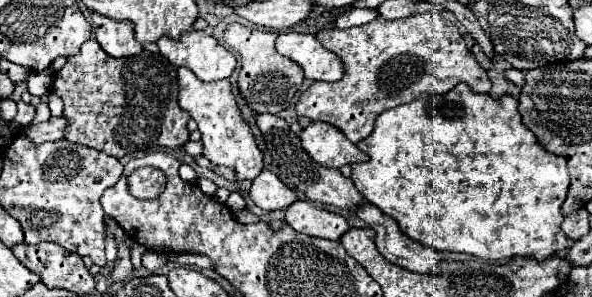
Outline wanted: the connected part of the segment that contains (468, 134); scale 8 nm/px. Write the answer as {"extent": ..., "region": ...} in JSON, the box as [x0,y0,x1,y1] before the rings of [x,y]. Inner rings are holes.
{"extent":[350,84,570,260],"region":[[[458,84],[442,96],[430,94],[430,96],[424,96],[424,98],[418,98],[418,100],[408,102],[408,104],[400,104],[396,108],[382,112],[376,118],[374,132],[368,138],[360,140],[356,146],[362,152],[366,152],[370,158],[366,164],[354,164],[352,166],[350,180],[354,182],[356,190],[362,196],[366,196],[366,200],[370,204],[380,208],[384,214],[392,216],[398,222],[402,234],[406,234],[408,238],[412,238],[420,244],[426,244],[438,252],[466,252],[466,254],[476,256],[476,258],[484,258],[484,260],[502,260],[502,258],[514,258],[514,256],[546,260],[546,258],[554,256],[556,252],[560,252],[568,246],[568,238],[560,230],[560,224],[564,222],[560,206],[562,206],[566,192],[568,192],[568,186],[570,186],[566,160],[546,152],[538,144],[534,132],[528,126],[524,126],[522,116],[518,112],[518,100],[514,100],[512,96],[502,96],[500,100],[494,100],[490,94],[474,94],[466,84]]]}

